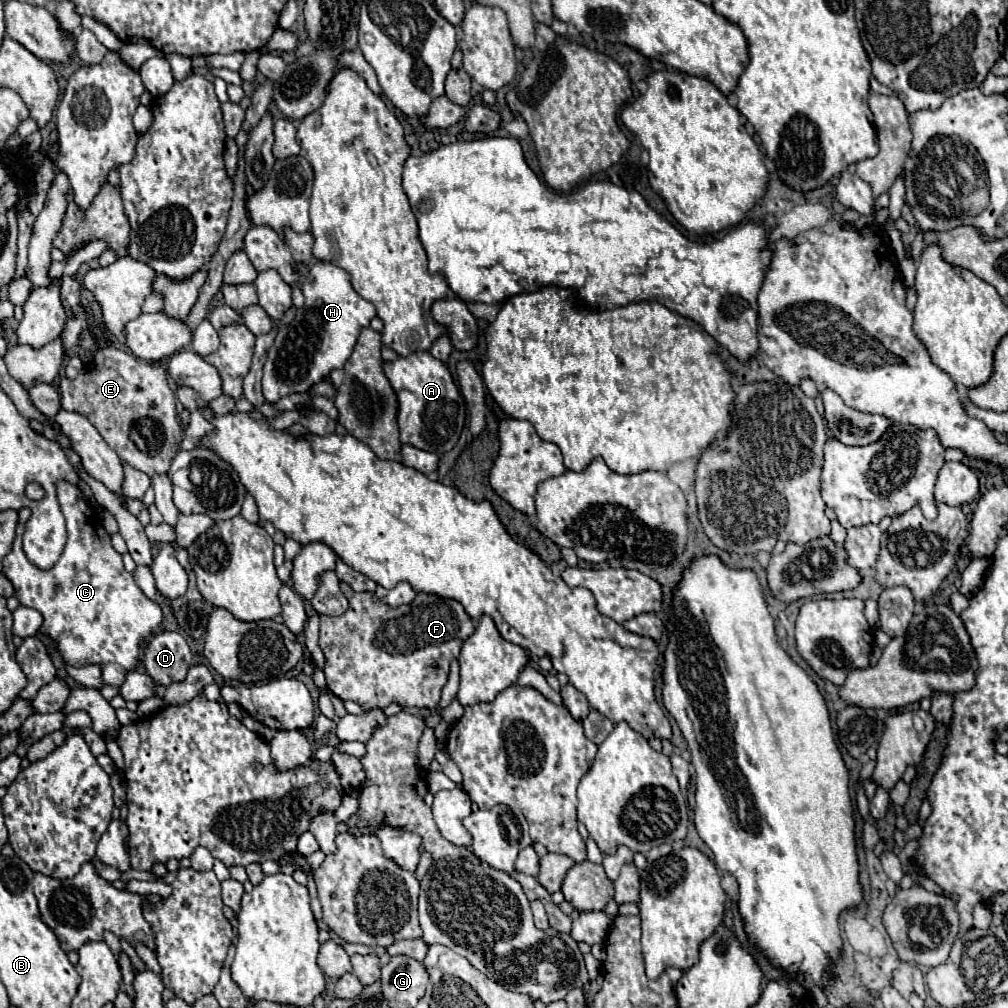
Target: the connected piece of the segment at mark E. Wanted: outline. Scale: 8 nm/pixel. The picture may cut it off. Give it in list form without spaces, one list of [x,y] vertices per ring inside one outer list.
[[[105,346],[91,356],[91,360],[77,374],[77,378],[71,380],[67,376],[61,376],[61,384],[59,384],[61,408],[83,414],[99,430],[99,434],[109,444],[109,448],[113,448],[117,456],[123,462],[131,464],[133,468],[143,470],[149,476],[169,472],[171,460],[179,452],[181,430],[175,410],[175,392],[167,382],[167,364],[169,358],[163,358],[159,362],[143,362],[127,350]]]

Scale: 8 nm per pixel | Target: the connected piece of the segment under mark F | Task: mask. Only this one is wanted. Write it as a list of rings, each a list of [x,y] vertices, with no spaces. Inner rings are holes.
[[[341,582],[341,592],[349,600],[349,608],[341,616],[321,616],[319,646],[325,654],[325,678],[327,688],[341,698],[357,702],[365,712],[371,708],[385,708],[391,702],[415,708],[435,708],[441,698],[441,690],[447,682],[449,664],[459,656],[463,638],[471,636],[475,626],[463,606],[457,600],[439,598],[433,594],[417,594],[413,604],[391,608],[379,602],[371,592],[353,592],[349,584]]]

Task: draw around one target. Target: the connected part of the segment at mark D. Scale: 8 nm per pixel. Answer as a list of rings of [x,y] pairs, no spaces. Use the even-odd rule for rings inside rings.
[[[165,630],[165,632],[151,636],[151,640],[147,642],[147,646],[141,652],[141,664],[145,668],[145,674],[151,676],[151,680],[155,684],[169,686],[173,682],[181,682],[187,676],[187,670],[193,666],[193,654],[191,654],[191,648],[181,634]]]

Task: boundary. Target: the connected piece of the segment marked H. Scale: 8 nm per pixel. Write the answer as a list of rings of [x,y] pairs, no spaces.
[[[317,260],[311,264],[303,294],[305,306],[299,308],[299,314],[291,324],[279,328],[275,342],[267,352],[263,368],[263,396],[267,402],[277,402],[287,394],[305,392],[333,368],[343,368],[361,328],[369,326],[369,320],[377,314],[375,306],[353,290],[345,272],[331,262]]]

